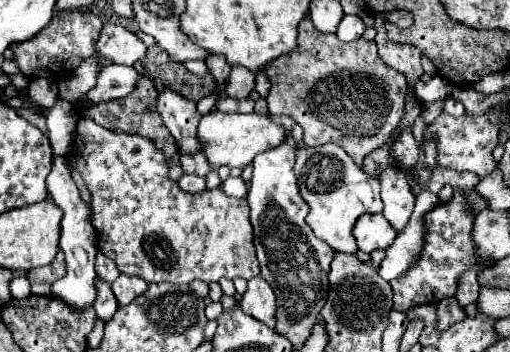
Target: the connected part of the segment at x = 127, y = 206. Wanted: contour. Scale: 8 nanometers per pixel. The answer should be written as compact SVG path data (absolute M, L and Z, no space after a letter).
M88 118L78 122L72 154L90 190L92 226L98 232L100 252L114 260L122 274L140 276L148 284L190 284L192 280L204 280L210 284L218 282L220 278L250 280L260 274L246 198L228 198L220 188L198 194L182 192L178 182L172 182L168 176L166 158L148 138L112 132Z

